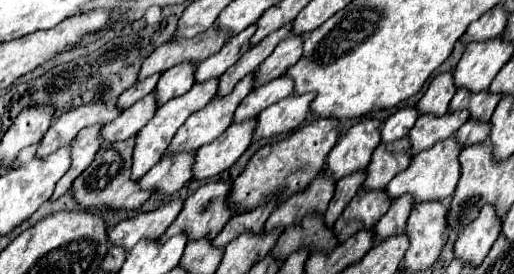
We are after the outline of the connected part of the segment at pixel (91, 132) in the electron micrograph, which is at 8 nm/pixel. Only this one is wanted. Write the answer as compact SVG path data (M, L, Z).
M88 126L88 128L84 128L84 130L78 132L78 136L74 140L74 146L72 146L72 166L58 180L56 190L52 194L52 200L56 200L58 196L62 196L66 190L70 190L72 182L92 164L98 148L104 144L100 130L102 130L102 126Z

